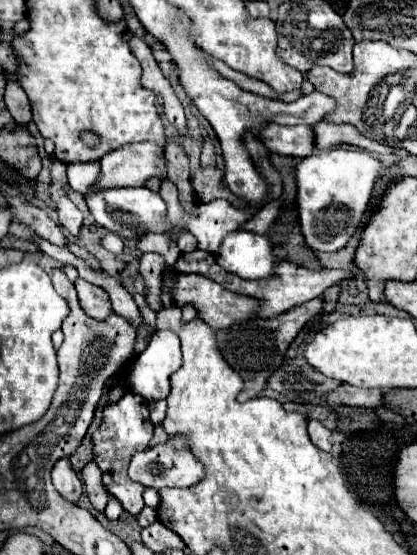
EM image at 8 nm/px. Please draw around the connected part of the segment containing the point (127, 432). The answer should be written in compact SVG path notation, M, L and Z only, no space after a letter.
M126 393L118 403L112 403L104 409L104 419L102 419L98 431L92 435L94 461L102 469L104 485L110 491L110 495L120 499L122 507L130 515L138 515L142 511L142 507L144 507L144 501L142 501L144 487L128 477L128 463L130 463L134 453L144 451L148 447L148 443L152 439L152 433L154 433L154 425L150 423L148 401L140 399L138 395Z

